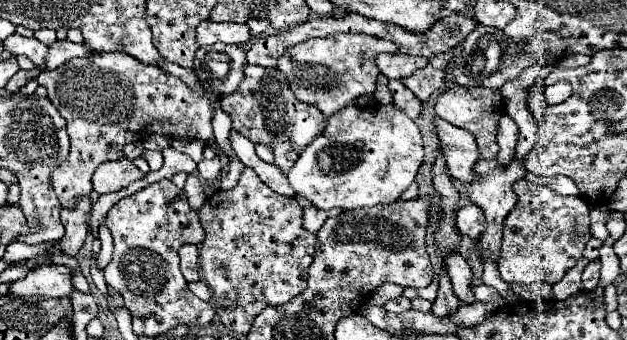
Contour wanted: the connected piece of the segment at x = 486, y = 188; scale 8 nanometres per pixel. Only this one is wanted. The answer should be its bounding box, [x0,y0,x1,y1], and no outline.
[467,159,527,261]

